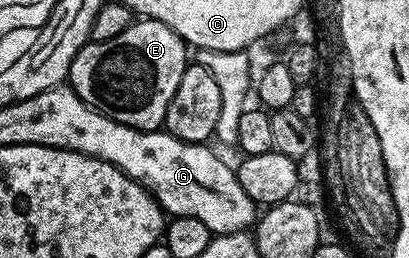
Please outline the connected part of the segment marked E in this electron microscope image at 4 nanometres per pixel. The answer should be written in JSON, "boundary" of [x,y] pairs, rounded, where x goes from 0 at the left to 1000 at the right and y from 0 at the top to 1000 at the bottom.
{"boundary":[[[333,74],[296,128],[279,136],[279,151],[218,155],[213,174],[200,178],[171,244],[161,314],[220,419],[237,422],[249,446],[308,492],[381,508],[399,488],[416,384],[425,384],[425,353],[435,353],[435,322],[445,322],[445,291],[465,248],[457,198],[455,167],[416,105],[391,81]]]}

